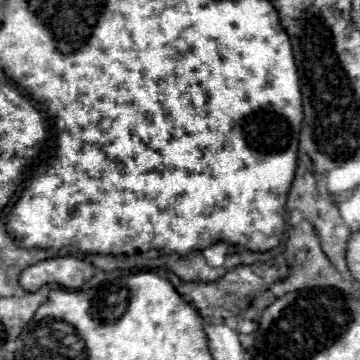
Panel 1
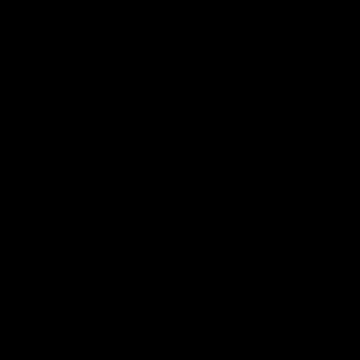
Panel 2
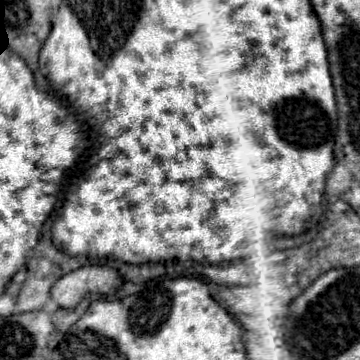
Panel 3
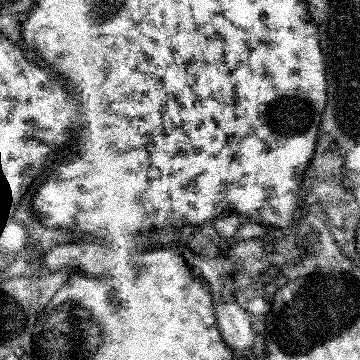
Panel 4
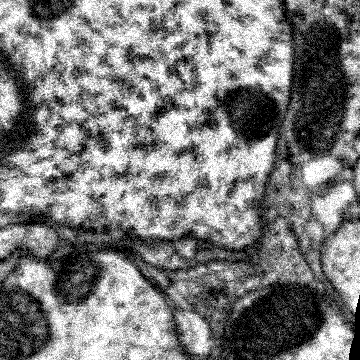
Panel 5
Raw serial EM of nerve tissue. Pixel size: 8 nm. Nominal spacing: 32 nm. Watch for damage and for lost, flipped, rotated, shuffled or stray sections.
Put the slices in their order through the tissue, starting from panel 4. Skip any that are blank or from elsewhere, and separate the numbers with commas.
4, 1, 5, 3

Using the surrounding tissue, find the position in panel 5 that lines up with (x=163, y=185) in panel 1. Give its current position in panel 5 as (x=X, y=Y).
(x=146, y=163)

